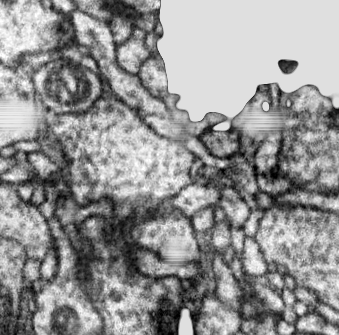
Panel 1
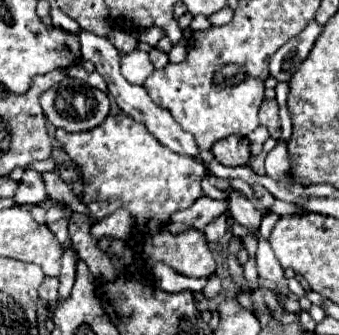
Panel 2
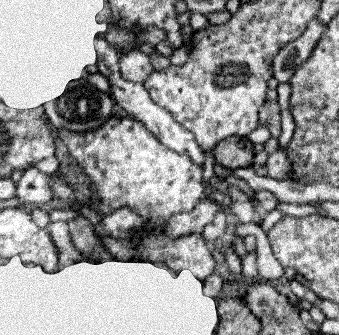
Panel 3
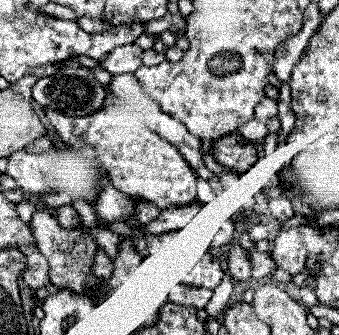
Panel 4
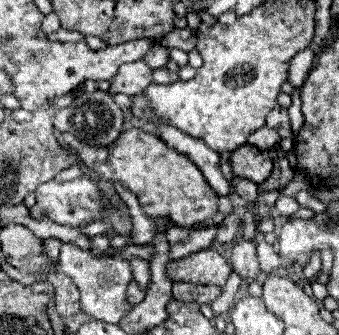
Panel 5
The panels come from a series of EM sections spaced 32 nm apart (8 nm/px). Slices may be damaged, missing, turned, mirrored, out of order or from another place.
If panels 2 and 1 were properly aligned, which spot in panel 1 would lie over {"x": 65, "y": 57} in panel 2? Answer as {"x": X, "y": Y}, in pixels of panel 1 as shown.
{"x": 61, "y": 39}

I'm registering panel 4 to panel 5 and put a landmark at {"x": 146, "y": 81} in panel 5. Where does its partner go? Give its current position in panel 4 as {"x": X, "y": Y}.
{"x": 134, "y": 64}

